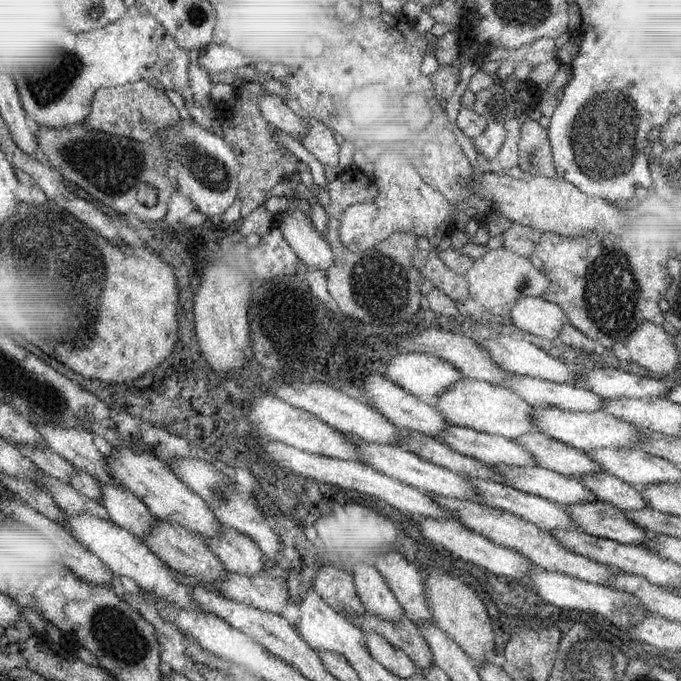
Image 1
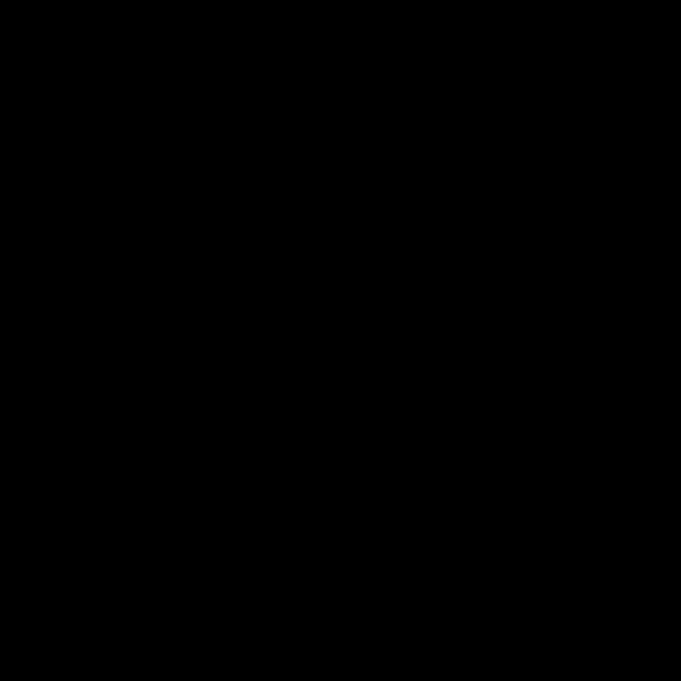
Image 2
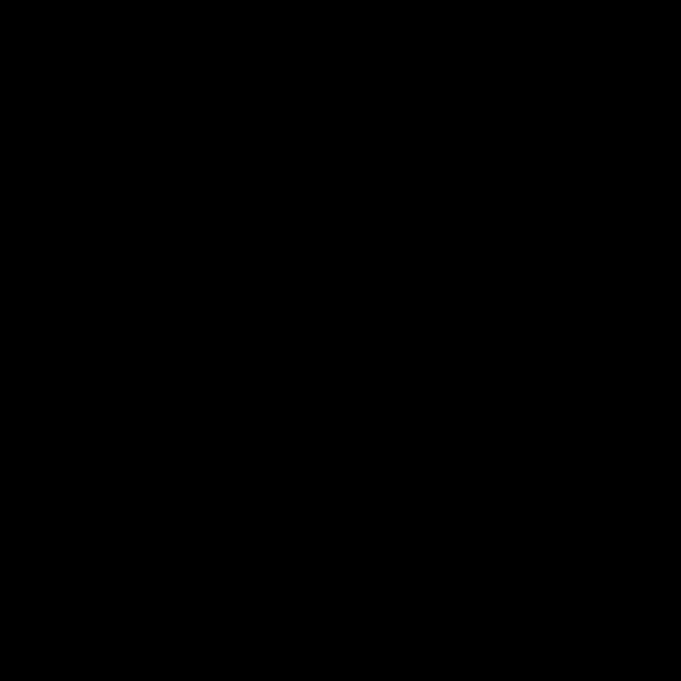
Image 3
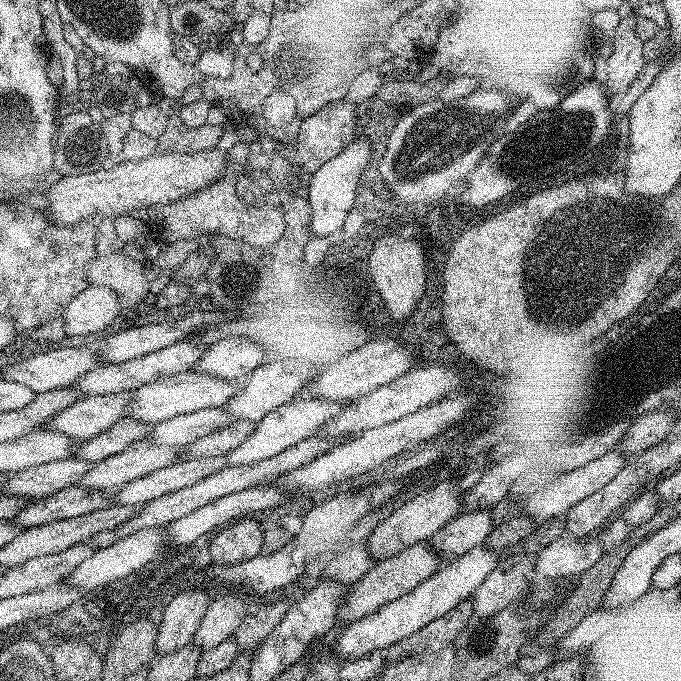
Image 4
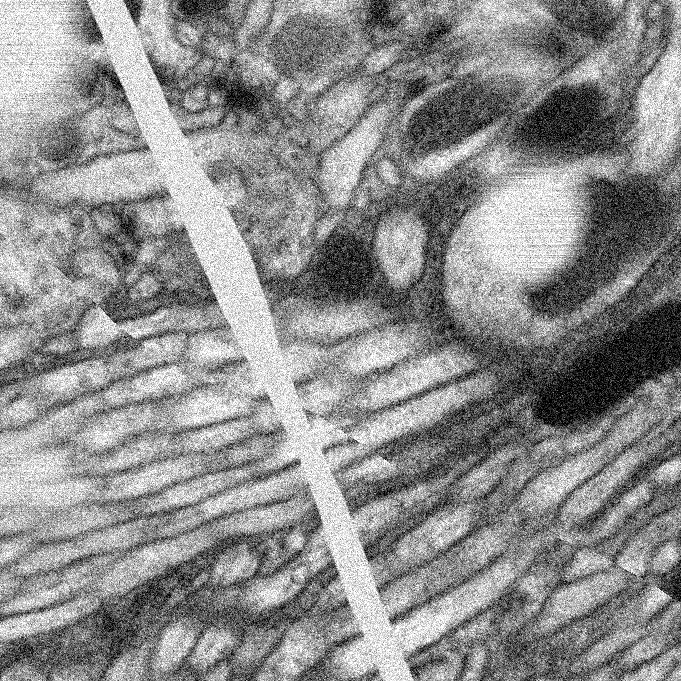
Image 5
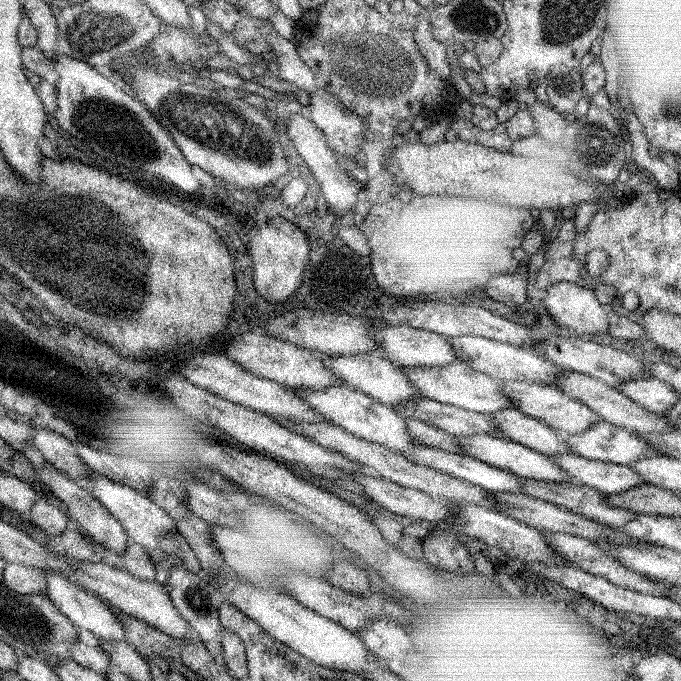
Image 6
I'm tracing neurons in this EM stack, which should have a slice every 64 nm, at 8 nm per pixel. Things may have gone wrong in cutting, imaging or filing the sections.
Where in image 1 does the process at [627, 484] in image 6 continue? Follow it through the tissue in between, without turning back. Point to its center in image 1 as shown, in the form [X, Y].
[606, 489]

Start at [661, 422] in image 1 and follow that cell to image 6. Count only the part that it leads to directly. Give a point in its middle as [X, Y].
[653, 395]

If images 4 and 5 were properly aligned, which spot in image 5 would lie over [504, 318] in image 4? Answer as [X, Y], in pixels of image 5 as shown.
[499, 303]

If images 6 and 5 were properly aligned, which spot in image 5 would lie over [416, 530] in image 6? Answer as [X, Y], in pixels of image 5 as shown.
[266, 546]

